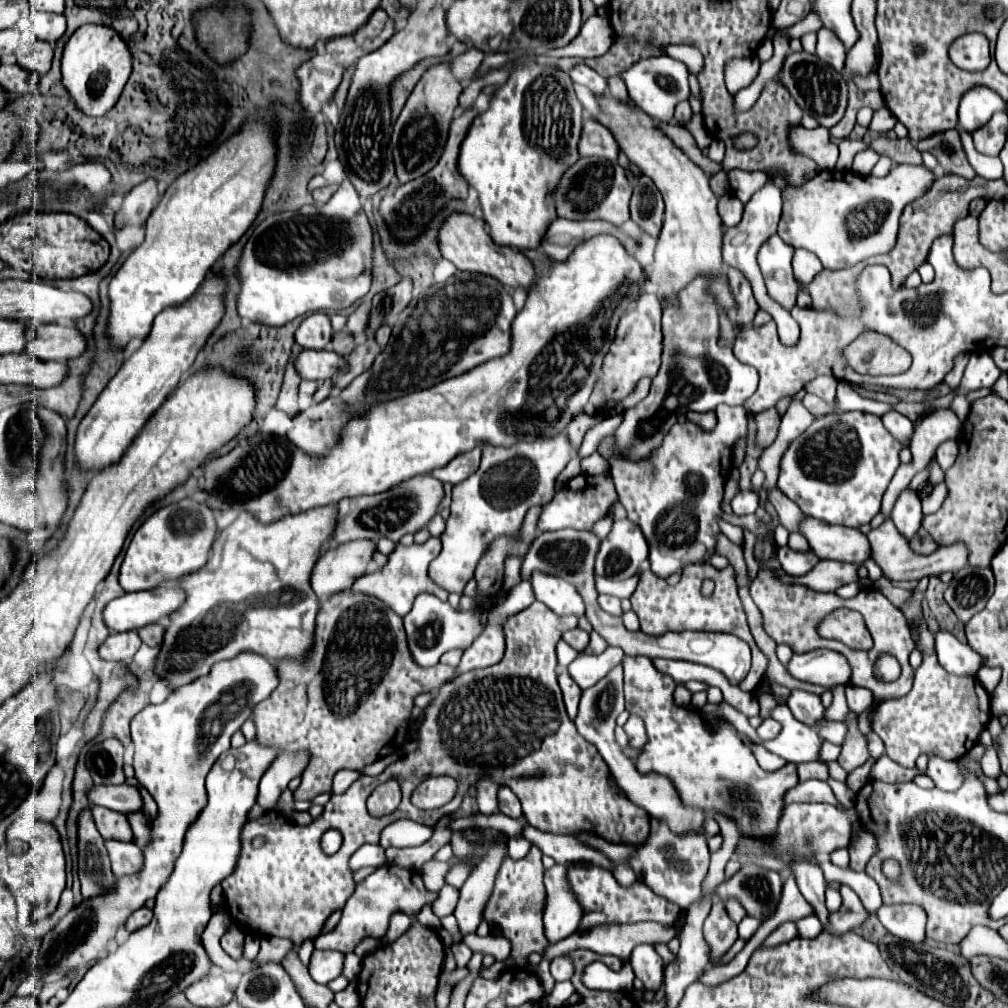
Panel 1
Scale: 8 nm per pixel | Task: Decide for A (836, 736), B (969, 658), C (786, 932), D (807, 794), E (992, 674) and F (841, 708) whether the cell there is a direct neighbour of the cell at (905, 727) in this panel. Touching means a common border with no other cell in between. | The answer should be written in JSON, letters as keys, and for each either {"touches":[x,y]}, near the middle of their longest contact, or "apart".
{"A":"apart","B":{"touches":[942,665]},"C":"apart","D":"apart","E":{"touches":[982,685]},"F":"apart"}

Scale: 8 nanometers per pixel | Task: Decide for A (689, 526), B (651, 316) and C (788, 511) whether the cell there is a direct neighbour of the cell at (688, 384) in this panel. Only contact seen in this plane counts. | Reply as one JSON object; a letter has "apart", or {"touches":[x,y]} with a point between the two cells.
{"A":{"touches":[644,457]},"B":{"touches":[661,342]},"C":"apart"}

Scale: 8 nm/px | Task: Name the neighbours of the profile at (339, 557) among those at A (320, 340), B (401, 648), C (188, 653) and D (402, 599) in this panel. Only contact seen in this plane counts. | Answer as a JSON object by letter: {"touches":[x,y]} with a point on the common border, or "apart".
{"A":"apart","B":{"touches":[335,593]},"C":{"touches":[311,574]},"D":{"touches":[358,577]}}

